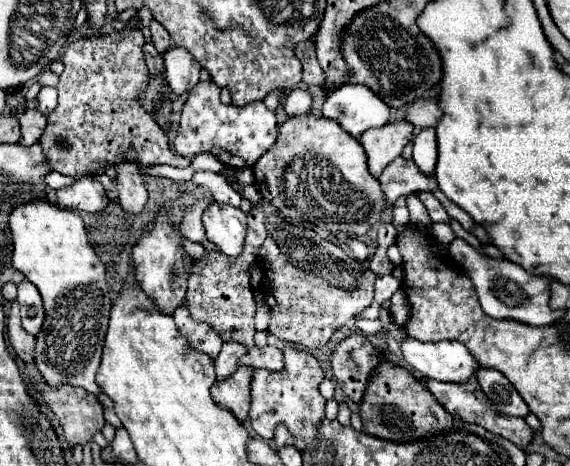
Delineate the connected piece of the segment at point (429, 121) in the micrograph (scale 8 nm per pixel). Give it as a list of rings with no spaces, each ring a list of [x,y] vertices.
[[[436,97],[430,99],[418,99],[410,105],[406,119],[416,127],[416,129],[426,129],[426,127],[436,127],[440,117],[442,117],[442,109],[438,105]]]

